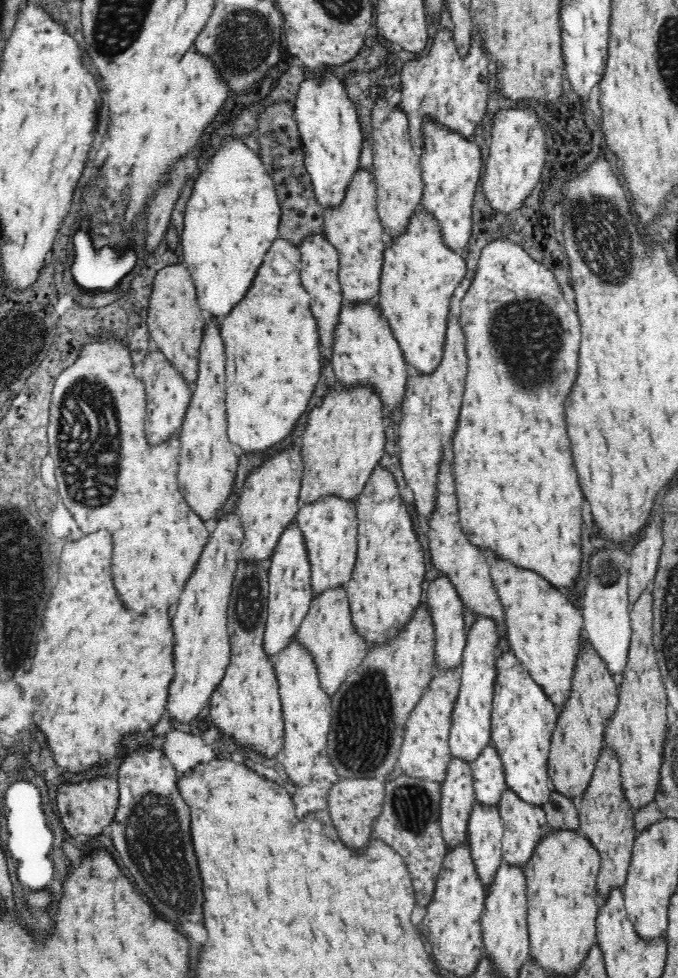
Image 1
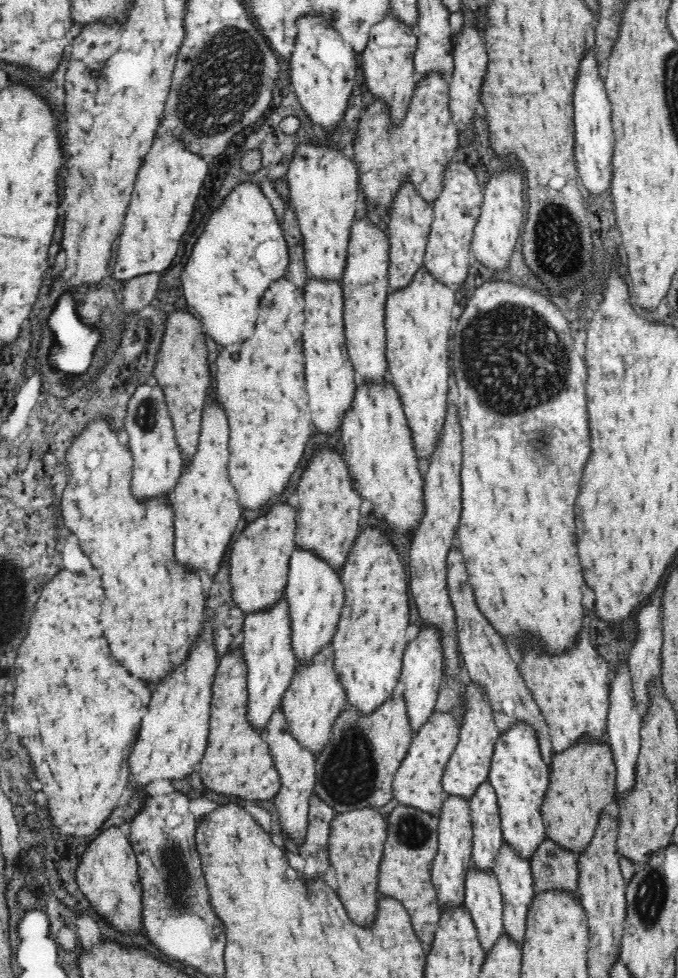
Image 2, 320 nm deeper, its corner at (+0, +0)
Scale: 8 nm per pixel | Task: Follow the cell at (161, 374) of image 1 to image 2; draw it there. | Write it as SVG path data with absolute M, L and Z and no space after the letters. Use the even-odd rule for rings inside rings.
M138 385L138 390L133 392L127 405L123 430L128 434L128 447L133 456L133 469L131 488L133 496L171 495L173 488L178 484L178 479L183 472L186 461L183 460L181 449L178 448L174 427L166 407L165 396L158 386Z

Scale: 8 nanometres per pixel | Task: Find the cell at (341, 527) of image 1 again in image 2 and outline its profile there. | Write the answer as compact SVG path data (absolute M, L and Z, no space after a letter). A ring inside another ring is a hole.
M298 546L292 553L284 599L289 603L293 654L297 666L306 665L324 645L332 643L341 617L344 588L340 573L310 549Z

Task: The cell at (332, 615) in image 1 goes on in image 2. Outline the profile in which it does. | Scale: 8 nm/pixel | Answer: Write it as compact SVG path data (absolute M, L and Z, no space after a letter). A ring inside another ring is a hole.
M331 644L324 645L322 652L318 652L306 665L295 669L291 684L284 693L282 708L286 708L285 716L290 716L289 732L294 732L306 748L310 748L315 759L322 752L324 745L331 739L331 728L346 706L345 688L334 668L334 656Z

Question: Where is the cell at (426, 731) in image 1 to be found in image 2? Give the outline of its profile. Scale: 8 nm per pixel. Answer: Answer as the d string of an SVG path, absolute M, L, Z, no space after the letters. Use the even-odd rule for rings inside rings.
M432 713L423 727L414 734L406 758L398 767L393 778L393 798L400 805L410 805L412 808L438 814L442 804L447 799L447 794L442 789L442 778L449 759L454 753L459 739L458 723L452 713Z

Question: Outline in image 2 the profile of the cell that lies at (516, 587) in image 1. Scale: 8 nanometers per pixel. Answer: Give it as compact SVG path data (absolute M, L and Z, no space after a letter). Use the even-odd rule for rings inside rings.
M578 640L576 646L562 656L542 656L536 650L522 654L522 673L526 687L548 725L548 734L554 754L562 753L588 734L592 740L607 738L607 716L610 710L610 671L608 662L596 648Z

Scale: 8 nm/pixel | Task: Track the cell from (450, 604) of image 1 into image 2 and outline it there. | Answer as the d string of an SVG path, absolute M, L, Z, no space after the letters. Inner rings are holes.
M421 628L418 638L410 642L404 654L400 679L404 683L404 704L408 712L409 723L414 734L426 724L430 715L434 713L439 691L441 690L442 674L444 674L444 661L441 652L440 634L435 628Z

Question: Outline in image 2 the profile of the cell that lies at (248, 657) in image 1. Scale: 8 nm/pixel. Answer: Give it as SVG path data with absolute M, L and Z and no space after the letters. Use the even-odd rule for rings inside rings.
M232 645L230 652L219 660L214 676L209 735L199 777L209 792L265 804L278 794L281 780L269 744L261 730L254 729L248 721L248 704L246 661L240 645Z

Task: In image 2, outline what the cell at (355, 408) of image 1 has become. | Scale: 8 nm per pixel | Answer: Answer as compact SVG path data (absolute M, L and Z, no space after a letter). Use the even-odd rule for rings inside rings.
M322 448L300 477L296 490L299 500L298 516L296 516L295 548L303 546L312 550L323 561L340 570L350 554L356 534L360 528L361 495L356 491L349 466L340 458L340 454L332 448Z

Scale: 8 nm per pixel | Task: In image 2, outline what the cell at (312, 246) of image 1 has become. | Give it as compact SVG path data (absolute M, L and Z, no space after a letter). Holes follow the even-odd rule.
M308 277L302 290L306 317L303 348L310 412L316 432L330 436L342 428L341 420L354 400L356 384L355 370L345 345L342 288L337 282L325 281L325 278Z

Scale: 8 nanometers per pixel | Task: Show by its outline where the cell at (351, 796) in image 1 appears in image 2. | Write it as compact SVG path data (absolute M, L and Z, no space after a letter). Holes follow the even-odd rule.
M361 808L337 814L331 822L329 834L329 861L336 872L338 896L346 904L346 912L358 924L370 924L374 912L378 910L378 896L374 890L378 886L379 864L387 839L384 818L374 808Z

